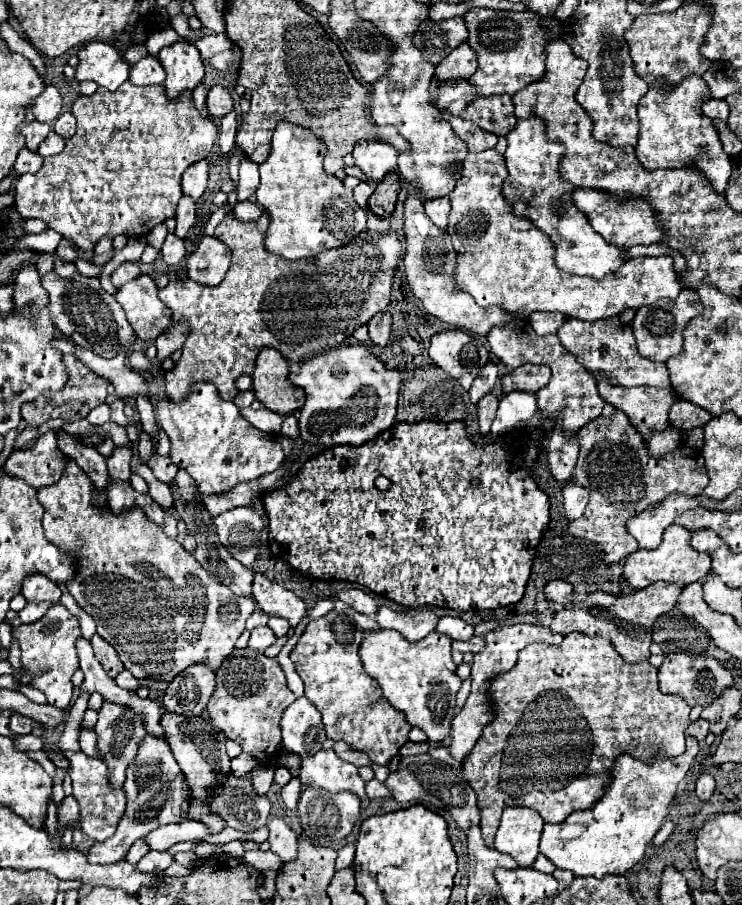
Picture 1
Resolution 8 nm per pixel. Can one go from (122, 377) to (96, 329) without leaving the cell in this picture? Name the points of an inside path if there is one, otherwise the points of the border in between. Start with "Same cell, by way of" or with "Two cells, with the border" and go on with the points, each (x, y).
Two cells, with the border (76, 345), (92, 349), (92, 352), (107, 359), (112, 359), (117, 351), (119, 351), (120, 346), (127, 346), (129, 348)

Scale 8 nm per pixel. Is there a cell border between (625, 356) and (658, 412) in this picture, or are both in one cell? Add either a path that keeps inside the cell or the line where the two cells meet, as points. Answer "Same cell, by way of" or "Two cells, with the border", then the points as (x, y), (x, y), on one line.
Two cells, with the border (594, 375), (598, 375), (600, 373), (603, 376), (603, 378), (607, 378), (609, 380), (609, 383), (612, 386), (645, 386), (661, 389), (671, 388)

